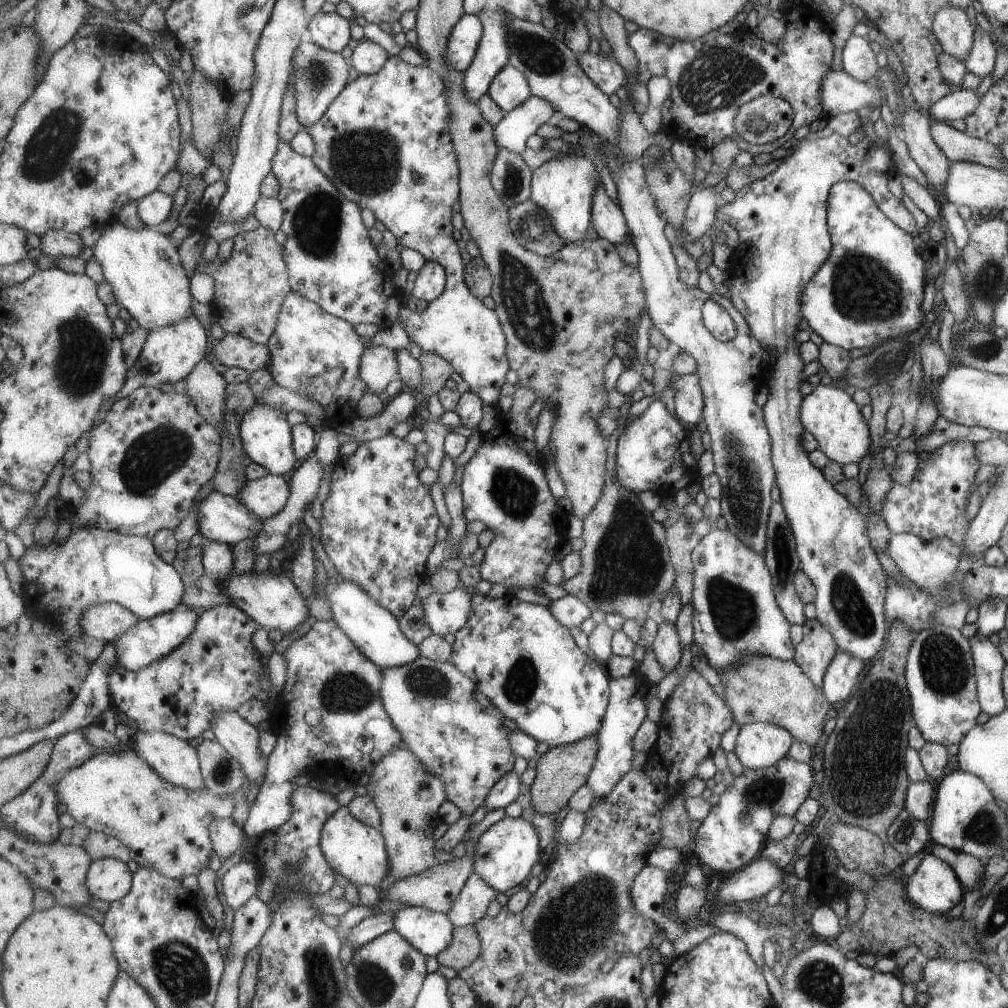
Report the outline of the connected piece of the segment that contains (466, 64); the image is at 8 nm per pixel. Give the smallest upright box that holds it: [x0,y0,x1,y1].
[447,13,484,72]

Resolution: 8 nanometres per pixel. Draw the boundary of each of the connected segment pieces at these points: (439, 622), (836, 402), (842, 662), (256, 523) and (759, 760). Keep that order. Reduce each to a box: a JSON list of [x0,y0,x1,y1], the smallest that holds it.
[[423,587,474,635],[800,385,869,466],[820,650,863,702],[198,491,265,546],[733,722,793,769]]

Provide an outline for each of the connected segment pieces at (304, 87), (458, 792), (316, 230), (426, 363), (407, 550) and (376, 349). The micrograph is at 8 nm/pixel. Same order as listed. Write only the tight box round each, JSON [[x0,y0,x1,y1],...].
[[294,42,351,129],[382,654,517,816],[272,141,404,329],[418,352,456,397],[319,434,441,618],[361,346,399,394]]

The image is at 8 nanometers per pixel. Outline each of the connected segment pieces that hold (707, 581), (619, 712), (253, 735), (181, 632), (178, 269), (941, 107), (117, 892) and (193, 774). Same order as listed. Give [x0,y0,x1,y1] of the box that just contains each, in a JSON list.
[[691,528,793,672],[588,672,647,797],[211,711,268,786],[116,608,202,671],[94,220,193,331],[927,89,980,123],[86,857,134,904],[131,730,207,791]]

